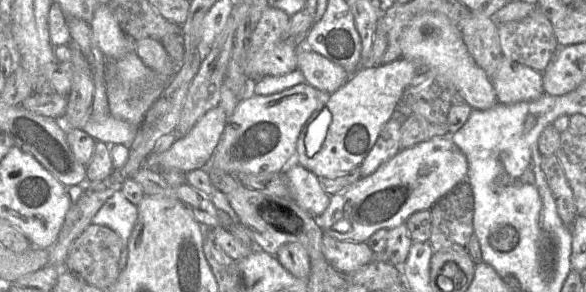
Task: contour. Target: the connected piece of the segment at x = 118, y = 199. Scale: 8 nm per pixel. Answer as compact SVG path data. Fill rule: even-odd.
M122 190L114 192L92 218L93 224L107 226L120 235L122 246L119 267L121 271L127 265L128 241L136 225L137 218L137 205L131 203L124 196Z

